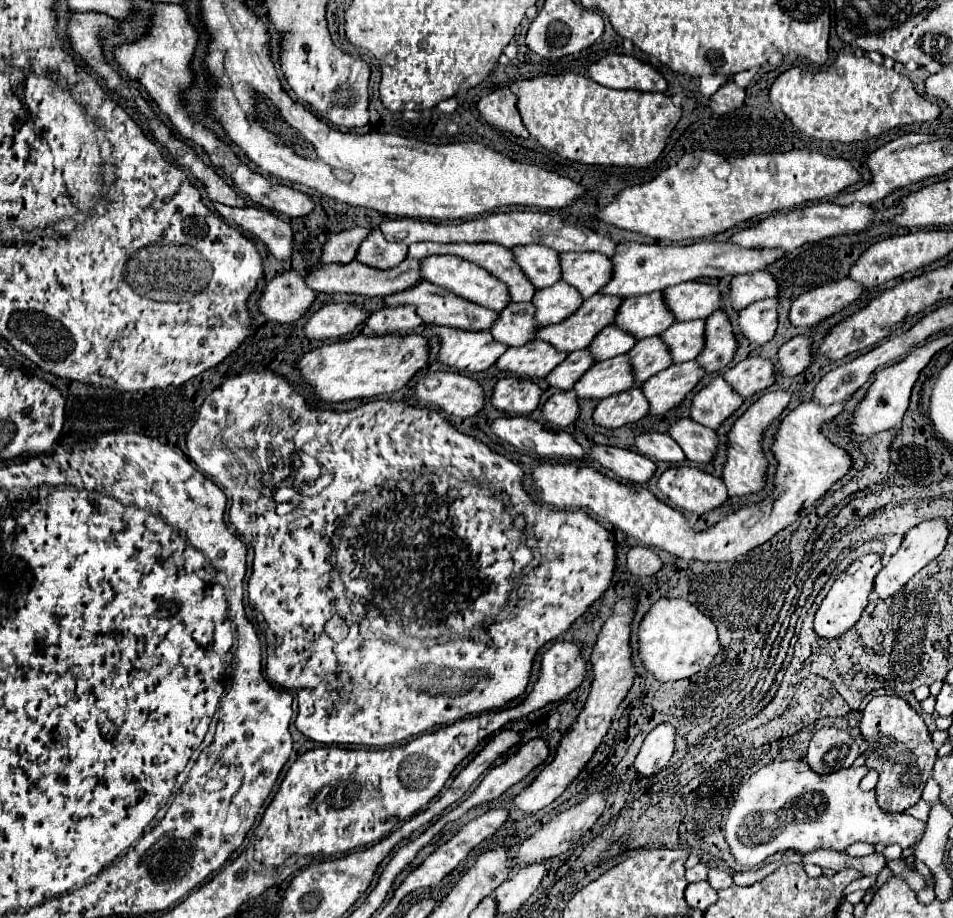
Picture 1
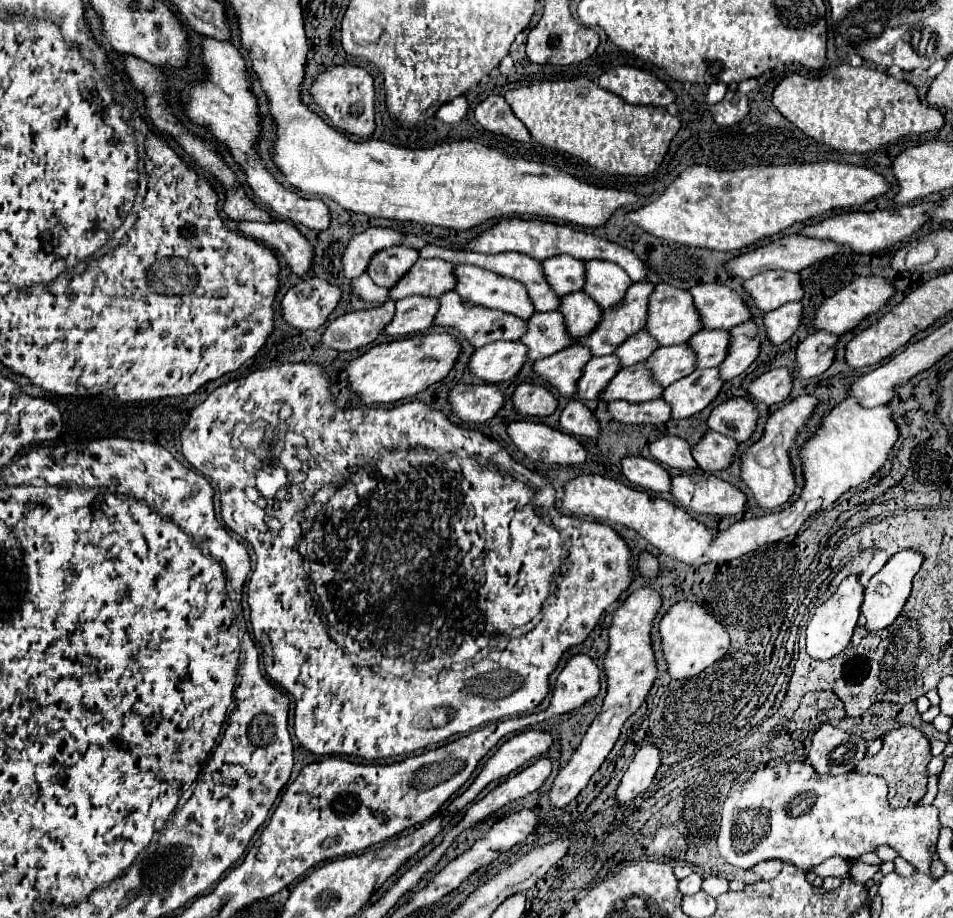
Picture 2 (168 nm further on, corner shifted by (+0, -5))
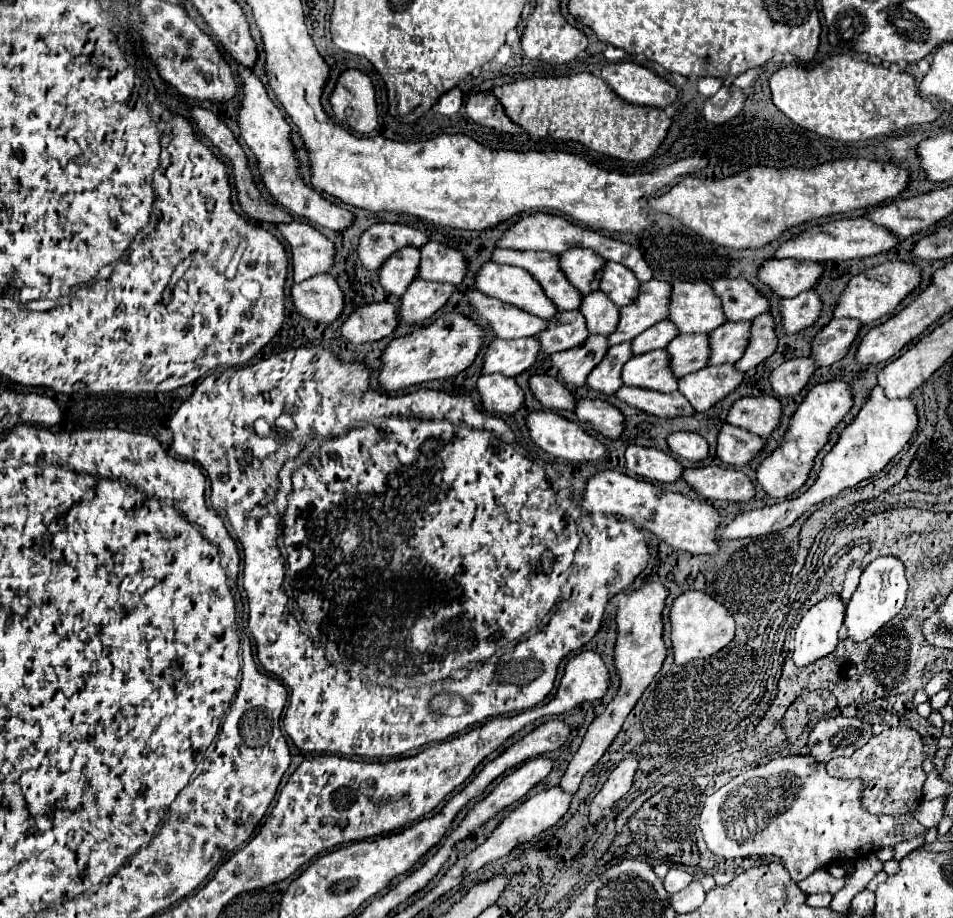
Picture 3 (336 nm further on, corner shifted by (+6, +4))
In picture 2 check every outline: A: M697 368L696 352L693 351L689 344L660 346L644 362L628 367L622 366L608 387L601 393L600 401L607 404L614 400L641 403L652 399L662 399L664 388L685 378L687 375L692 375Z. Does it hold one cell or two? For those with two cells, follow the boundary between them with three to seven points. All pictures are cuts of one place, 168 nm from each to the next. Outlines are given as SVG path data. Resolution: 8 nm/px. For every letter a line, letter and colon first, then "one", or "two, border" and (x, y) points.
A: two, border (644, 361), (655, 380), (663, 388)

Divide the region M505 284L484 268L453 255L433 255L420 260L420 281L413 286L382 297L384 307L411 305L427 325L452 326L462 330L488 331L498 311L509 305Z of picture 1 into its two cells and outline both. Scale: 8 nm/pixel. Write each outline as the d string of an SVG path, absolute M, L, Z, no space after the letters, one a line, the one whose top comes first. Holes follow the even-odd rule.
M433 255L420 260L420 279L442 286L453 294L465 298L468 302L477 303L486 309L501 311L502 307L509 305L511 297L505 284L502 284L495 276L491 276L484 268L480 268L473 262L453 255Z
M422 279L407 288L407 290L382 297L382 303L384 307L414 306L417 316L420 317L425 324L452 326L462 328L462 330L488 331L488 328L493 325L494 319L498 317L498 312L486 309L483 306L477 305L477 303L468 302L465 298L460 298L460 296L453 294L453 291L447 290L442 286L431 284L431 282L426 282L426 280Z

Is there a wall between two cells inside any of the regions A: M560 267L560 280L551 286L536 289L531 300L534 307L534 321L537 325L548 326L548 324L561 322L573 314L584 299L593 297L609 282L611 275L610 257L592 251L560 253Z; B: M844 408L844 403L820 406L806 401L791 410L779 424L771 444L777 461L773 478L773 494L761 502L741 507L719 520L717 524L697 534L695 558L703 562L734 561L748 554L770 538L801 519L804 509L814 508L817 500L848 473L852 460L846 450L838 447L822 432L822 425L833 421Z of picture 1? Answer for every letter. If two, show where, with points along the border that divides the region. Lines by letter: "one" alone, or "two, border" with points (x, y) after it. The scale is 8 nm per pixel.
A: two, border (560, 280), (572, 285), (583, 299)
B: one

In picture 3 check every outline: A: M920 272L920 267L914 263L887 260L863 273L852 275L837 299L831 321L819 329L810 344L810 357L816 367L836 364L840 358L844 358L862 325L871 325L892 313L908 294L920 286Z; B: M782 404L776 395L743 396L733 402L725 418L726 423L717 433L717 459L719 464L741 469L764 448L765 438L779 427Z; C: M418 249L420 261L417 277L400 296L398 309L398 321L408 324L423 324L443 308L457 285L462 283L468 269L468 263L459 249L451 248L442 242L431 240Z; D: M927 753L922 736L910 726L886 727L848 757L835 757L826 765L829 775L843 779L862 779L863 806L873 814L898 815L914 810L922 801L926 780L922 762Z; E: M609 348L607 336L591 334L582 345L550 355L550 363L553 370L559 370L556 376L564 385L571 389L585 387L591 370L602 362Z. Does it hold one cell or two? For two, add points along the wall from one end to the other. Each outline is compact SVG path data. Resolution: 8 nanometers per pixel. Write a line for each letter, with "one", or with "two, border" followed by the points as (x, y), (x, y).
A: two, border (832, 318), (848, 317), (857, 319), (862, 324)
B: two, border (726, 423), (737, 425), (764, 439)
C: two, border (416, 277), (451, 283), (456, 286)
D: one
E: one

